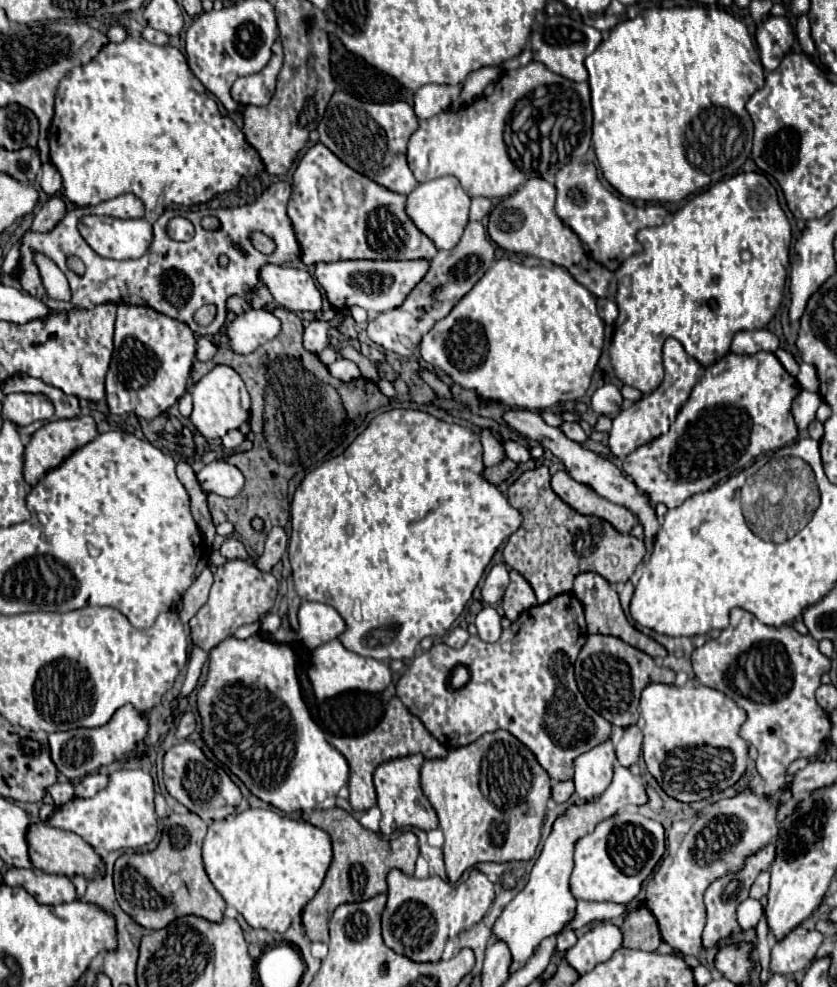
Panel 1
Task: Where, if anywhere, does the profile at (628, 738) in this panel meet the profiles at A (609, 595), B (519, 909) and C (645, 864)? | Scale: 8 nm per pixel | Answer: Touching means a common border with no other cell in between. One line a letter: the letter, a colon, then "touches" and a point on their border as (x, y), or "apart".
A: apart
B: touches (622, 764)
C: apart

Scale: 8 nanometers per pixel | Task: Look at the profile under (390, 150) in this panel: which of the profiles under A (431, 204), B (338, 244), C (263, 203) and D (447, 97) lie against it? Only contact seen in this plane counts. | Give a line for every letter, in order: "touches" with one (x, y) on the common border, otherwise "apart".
A: touches (412, 189)
B: touches (360, 172)
C: apart
D: touches (414, 111)

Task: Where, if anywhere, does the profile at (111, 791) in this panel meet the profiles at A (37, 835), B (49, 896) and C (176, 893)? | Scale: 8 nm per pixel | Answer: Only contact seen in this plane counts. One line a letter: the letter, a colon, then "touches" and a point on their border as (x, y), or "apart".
A: touches (72, 832)
B: apart
C: touches (128, 850)

